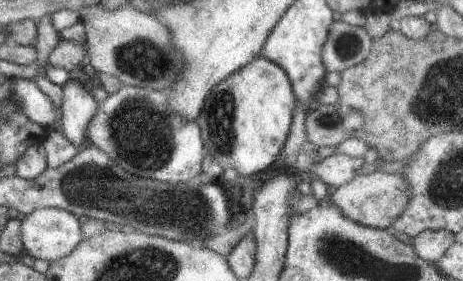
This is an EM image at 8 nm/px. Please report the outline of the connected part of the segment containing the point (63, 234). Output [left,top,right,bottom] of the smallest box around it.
[19,209,82,262]

